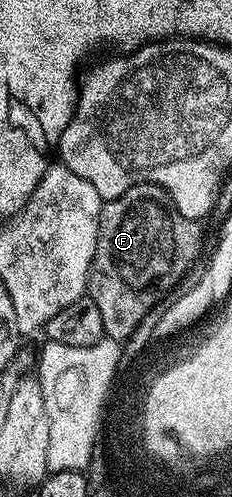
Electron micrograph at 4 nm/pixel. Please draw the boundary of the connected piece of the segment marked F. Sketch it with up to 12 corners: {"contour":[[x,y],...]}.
{"contour":[[160,186],[104,205],[87,294],[126,343],[201,254]]}

